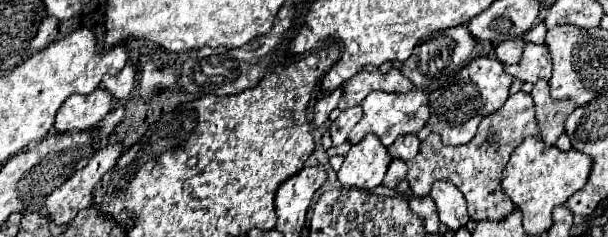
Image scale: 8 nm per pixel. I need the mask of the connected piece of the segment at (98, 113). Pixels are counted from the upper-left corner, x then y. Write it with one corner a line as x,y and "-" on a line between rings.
95,88
91,94
73,94
57,110
55,130
69,132
93,128
109,114
111,102
113,96
103,88

